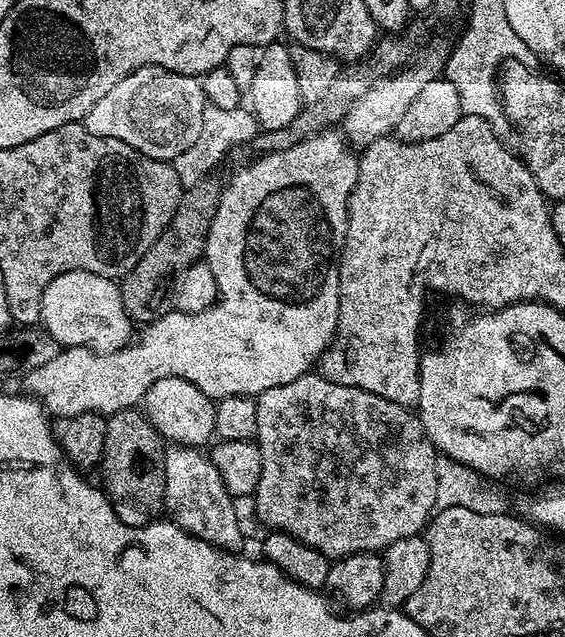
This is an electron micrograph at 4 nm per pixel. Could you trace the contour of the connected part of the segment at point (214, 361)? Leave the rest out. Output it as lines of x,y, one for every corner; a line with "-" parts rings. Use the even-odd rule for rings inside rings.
336,130
316,135
288,150
266,152
244,164
223,185
220,201
202,257
218,282
218,299
201,312
168,312
143,329
127,347
113,352
65,347
46,366
29,372
27,391
44,405
49,417
67,418
100,412
110,417
118,410
137,407
146,390
162,378
186,378
211,400
227,396
259,396
274,386
313,371
318,357
336,336
340,309
340,252
348,229
348,199
360,165
343,135

